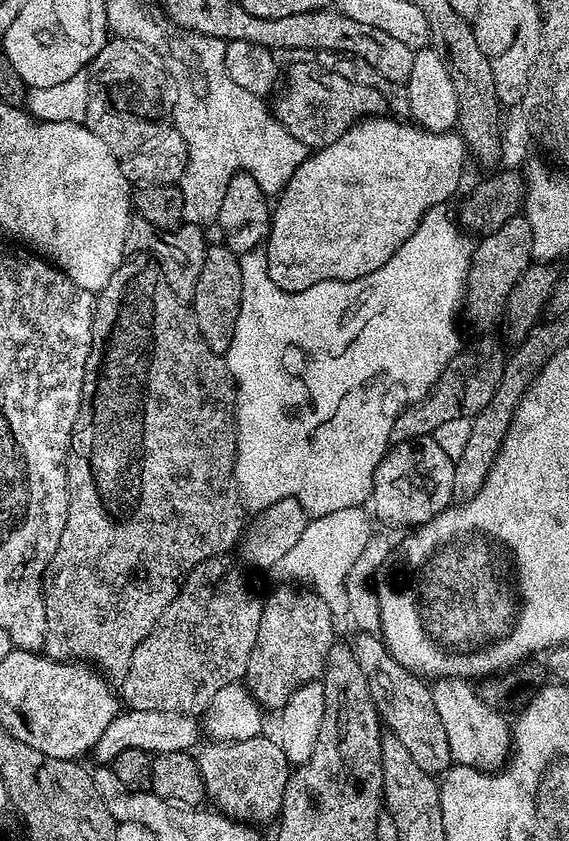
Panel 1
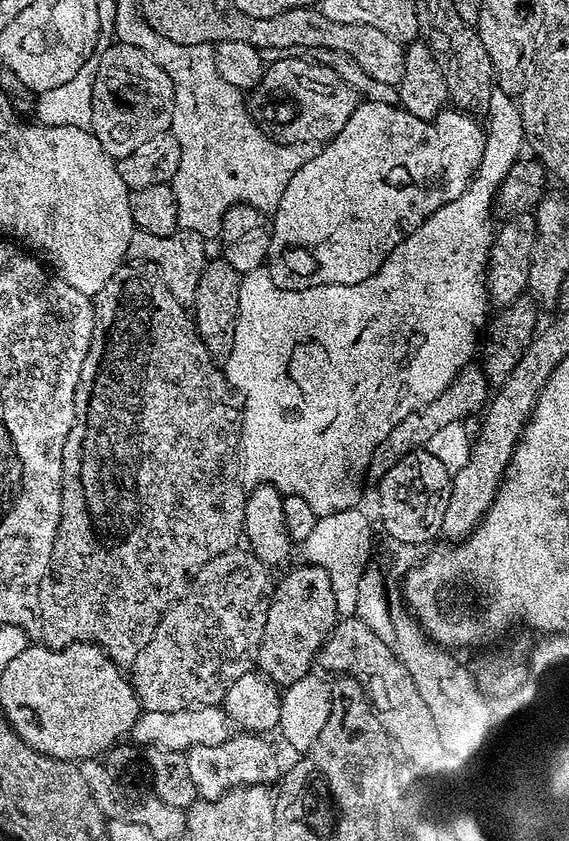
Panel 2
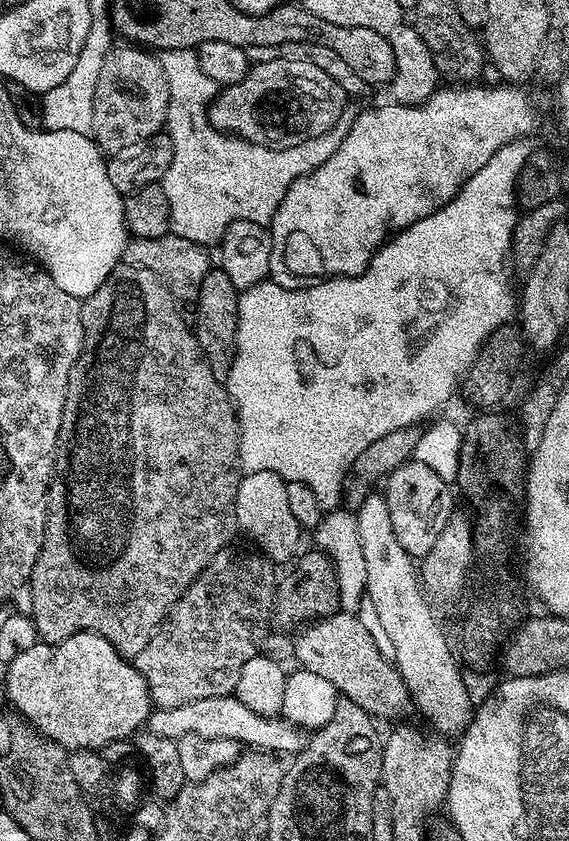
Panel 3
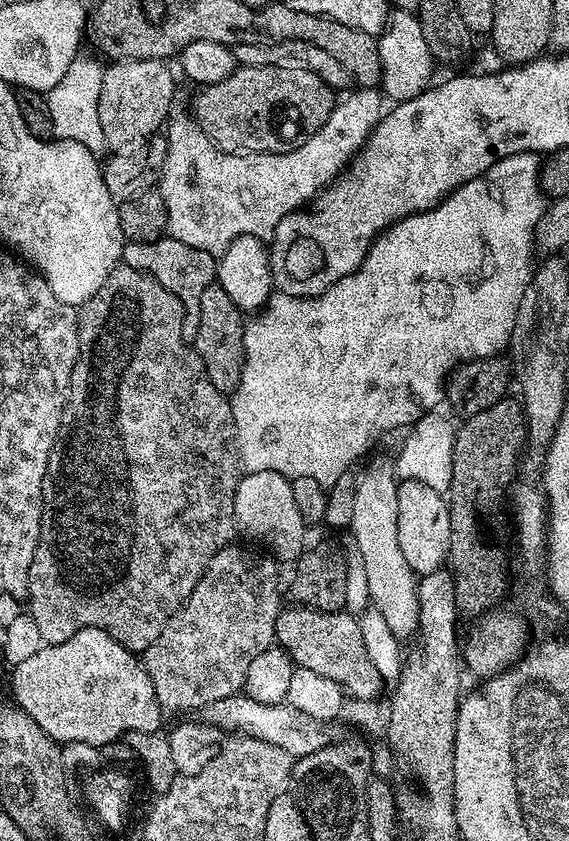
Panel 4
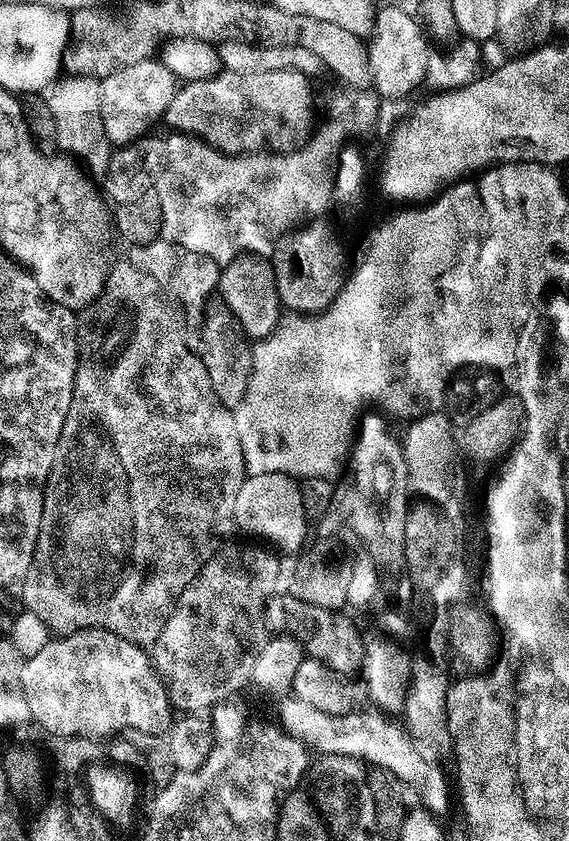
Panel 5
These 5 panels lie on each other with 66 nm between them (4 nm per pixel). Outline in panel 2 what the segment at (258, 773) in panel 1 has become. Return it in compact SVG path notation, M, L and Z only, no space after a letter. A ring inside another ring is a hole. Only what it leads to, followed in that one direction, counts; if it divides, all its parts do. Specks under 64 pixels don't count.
M234 734L218 746L194 746L187 749L186 767L194 781L197 797L201 800L217 800L232 788L246 784L271 785L281 775L282 768L276 765L276 752L260 734Z

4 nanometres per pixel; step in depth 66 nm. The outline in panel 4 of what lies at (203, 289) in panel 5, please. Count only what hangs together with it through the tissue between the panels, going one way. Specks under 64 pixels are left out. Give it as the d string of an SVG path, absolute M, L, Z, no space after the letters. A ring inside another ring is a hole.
M161 238L154 242L138 242L137 244L128 242L124 245L122 260L127 267L137 268L138 271L144 272L148 276L153 276L158 283L170 294L174 294L177 301L184 304L185 309L196 310L200 307L202 290L209 288L216 280L217 257L206 250L198 250L194 246L186 246L186 242L178 242L171 238Z

